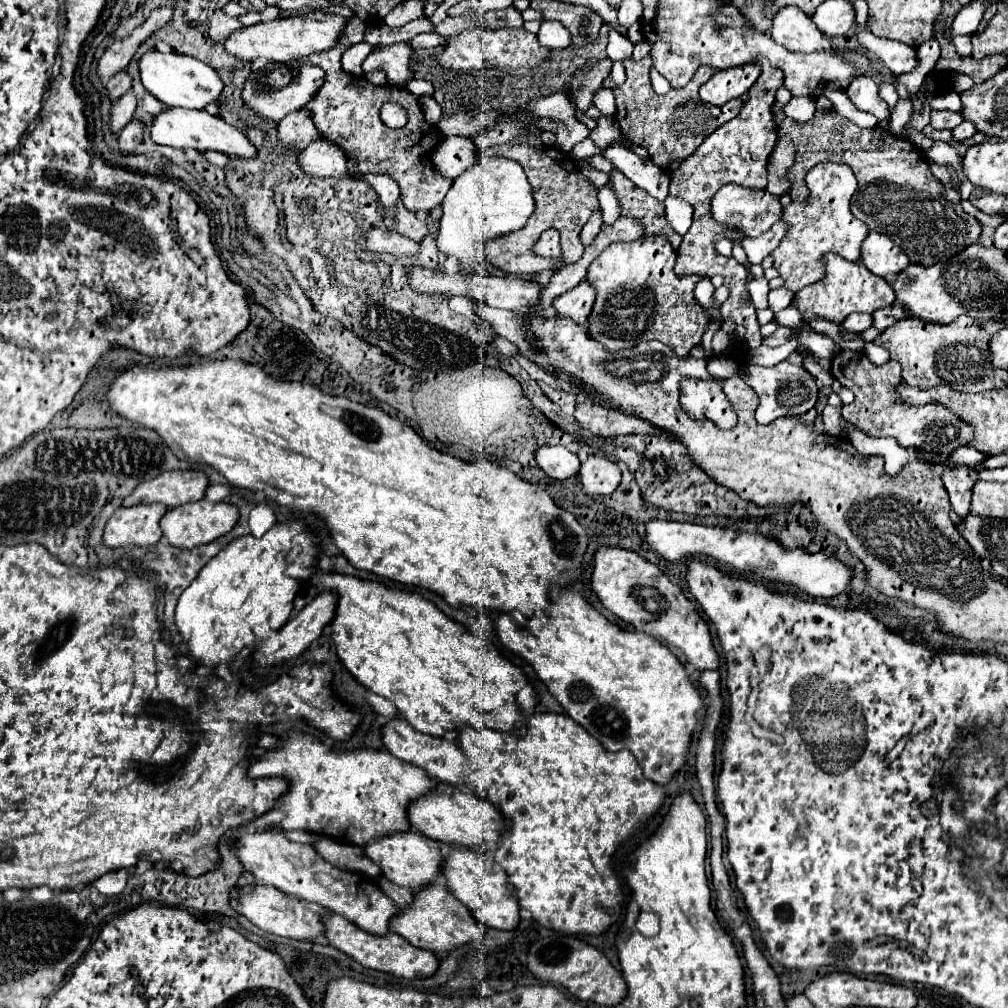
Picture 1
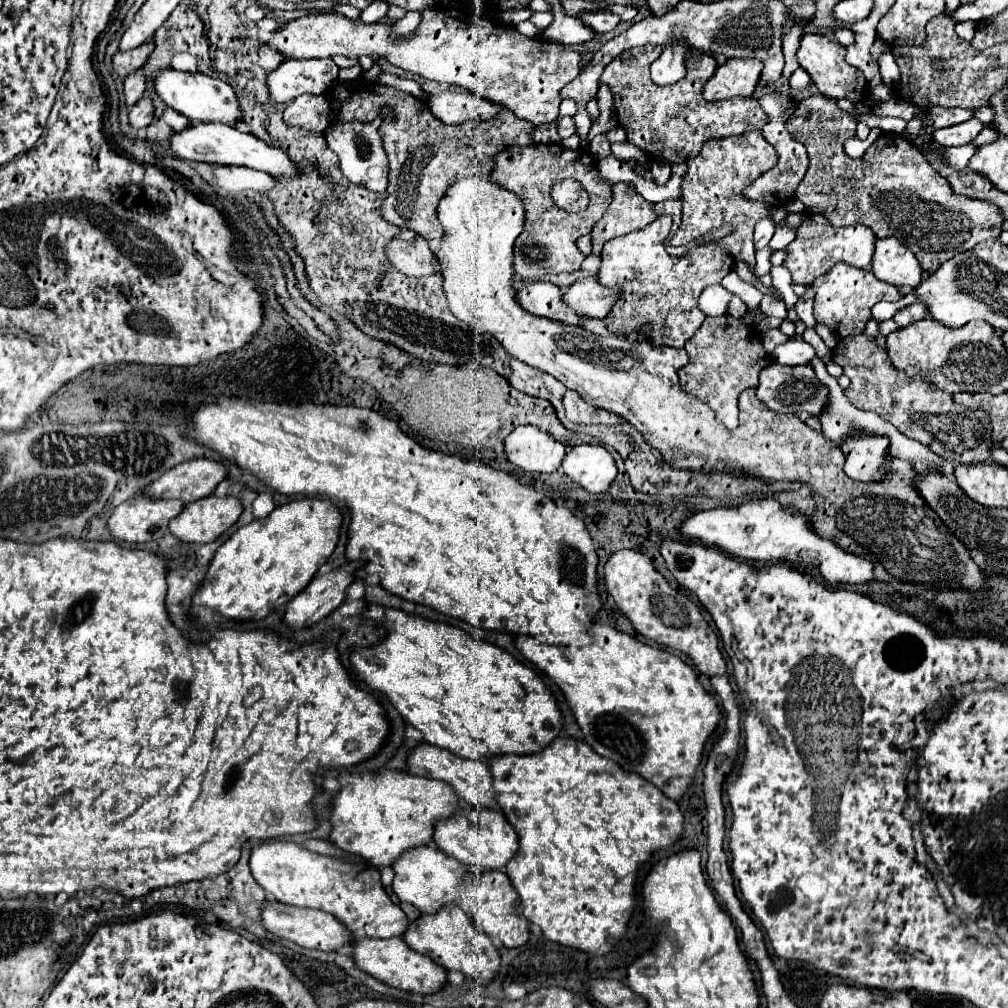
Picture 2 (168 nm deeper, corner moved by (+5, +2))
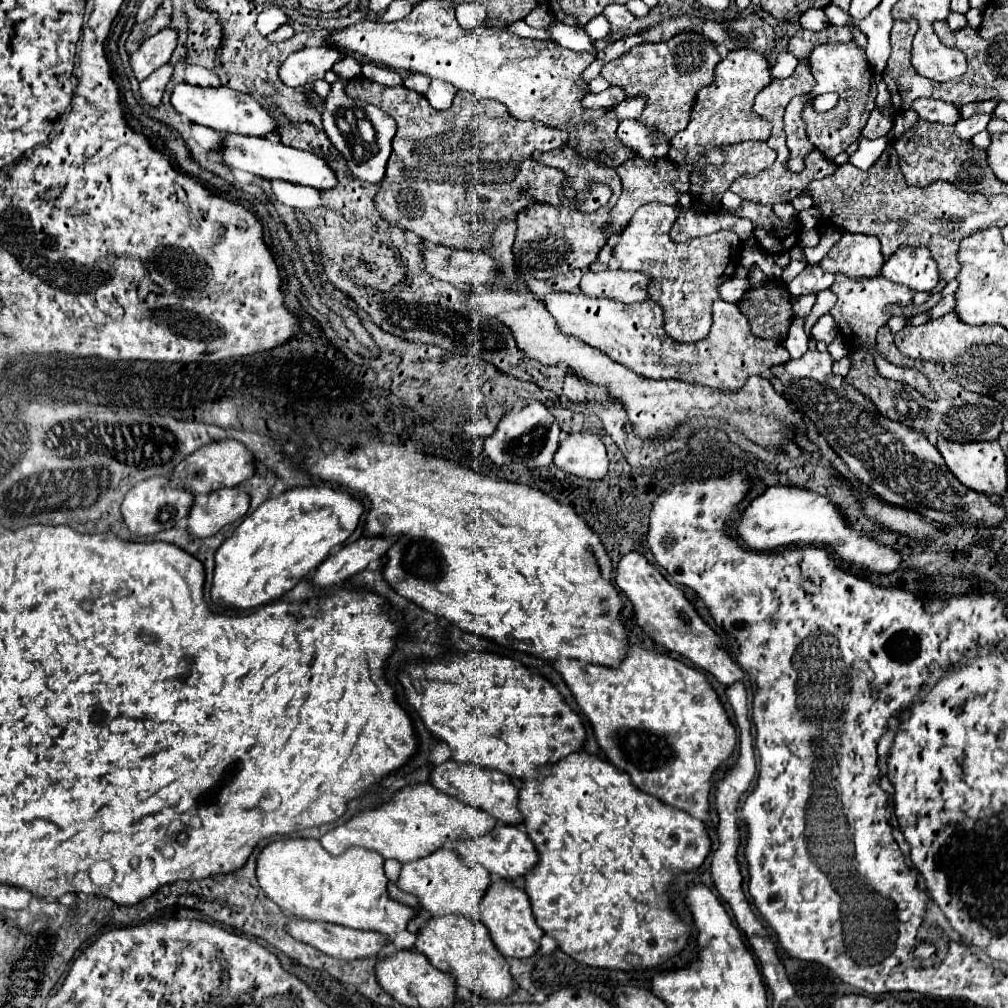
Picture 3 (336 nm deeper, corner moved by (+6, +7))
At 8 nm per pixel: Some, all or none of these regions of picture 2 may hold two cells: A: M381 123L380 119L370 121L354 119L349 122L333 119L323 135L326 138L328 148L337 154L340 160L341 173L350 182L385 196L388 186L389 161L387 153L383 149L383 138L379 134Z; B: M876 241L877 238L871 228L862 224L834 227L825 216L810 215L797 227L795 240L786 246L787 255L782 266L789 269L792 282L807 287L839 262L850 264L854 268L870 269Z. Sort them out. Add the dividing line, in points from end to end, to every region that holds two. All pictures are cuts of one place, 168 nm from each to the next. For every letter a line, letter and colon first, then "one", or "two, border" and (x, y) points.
A: one
B: one

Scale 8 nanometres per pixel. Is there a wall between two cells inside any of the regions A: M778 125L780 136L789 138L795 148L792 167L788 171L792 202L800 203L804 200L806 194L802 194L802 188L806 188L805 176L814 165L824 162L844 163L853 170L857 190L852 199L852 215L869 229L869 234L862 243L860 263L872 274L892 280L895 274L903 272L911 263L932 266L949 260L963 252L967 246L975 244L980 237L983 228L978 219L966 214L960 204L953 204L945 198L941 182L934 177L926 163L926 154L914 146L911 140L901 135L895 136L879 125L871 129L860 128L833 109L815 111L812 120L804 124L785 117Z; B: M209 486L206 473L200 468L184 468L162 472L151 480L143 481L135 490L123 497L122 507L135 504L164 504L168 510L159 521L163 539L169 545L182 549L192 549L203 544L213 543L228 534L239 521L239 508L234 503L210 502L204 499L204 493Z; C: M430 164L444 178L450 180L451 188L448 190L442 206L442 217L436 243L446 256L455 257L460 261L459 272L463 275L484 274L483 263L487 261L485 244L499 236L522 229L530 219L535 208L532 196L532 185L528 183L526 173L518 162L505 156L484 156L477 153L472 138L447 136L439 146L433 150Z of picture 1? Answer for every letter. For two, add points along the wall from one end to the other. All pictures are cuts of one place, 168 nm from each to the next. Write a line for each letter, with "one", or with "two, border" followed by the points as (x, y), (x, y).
A: two, border (869, 231), (883, 232), (901, 249), (911, 262)
B: two, border (203, 499), (189, 501), (168, 509)
C: two, border (476, 151), (474, 160), (452, 182)

